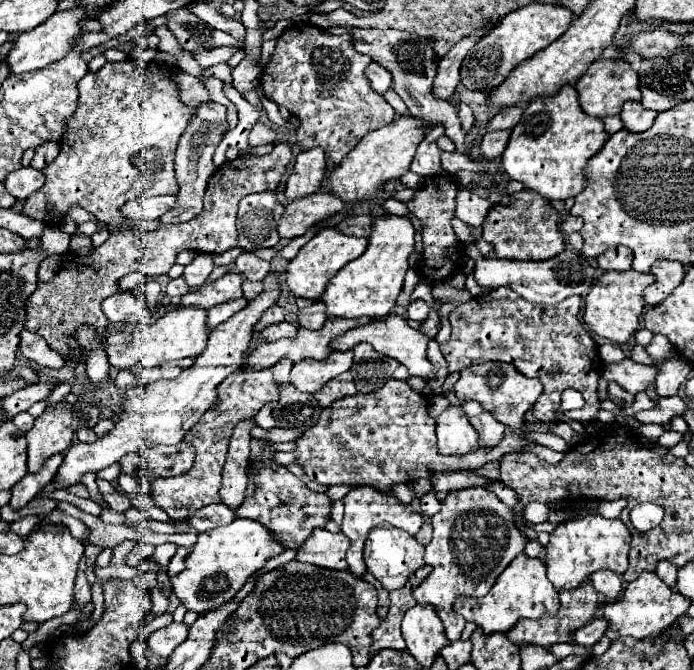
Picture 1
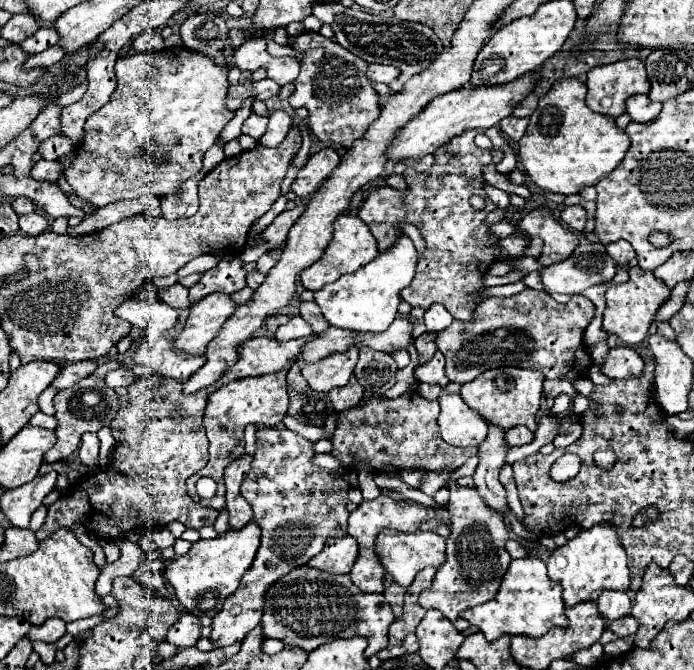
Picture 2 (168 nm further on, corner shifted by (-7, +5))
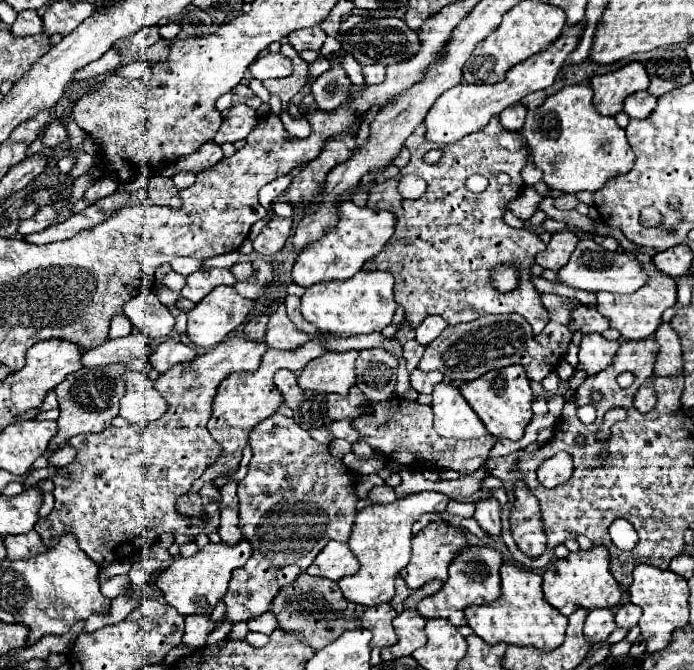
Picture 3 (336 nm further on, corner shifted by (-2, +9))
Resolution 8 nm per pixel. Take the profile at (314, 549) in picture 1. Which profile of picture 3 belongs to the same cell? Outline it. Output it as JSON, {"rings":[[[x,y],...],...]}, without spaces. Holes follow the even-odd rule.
{"rings":[[[329,542],[319,554],[317,560],[307,568],[307,574],[323,576],[329,580],[341,580],[343,576],[355,574],[359,564],[347,542]]]}

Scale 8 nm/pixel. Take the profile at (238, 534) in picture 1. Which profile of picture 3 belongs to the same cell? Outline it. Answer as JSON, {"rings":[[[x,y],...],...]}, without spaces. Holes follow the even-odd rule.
{"rings":[[[241,540],[237,544],[225,544],[225,542],[209,542],[205,548],[201,548],[191,558],[175,558],[169,568],[161,570],[157,578],[157,586],[163,592],[167,604],[177,608],[179,614],[205,614],[209,616],[217,602],[225,596],[227,584],[231,580],[231,572],[239,566],[245,566],[245,562],[251,556],[251,546],[247,540]]]}

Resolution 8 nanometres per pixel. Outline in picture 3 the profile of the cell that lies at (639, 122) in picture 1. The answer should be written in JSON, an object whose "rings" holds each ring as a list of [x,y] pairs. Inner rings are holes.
{"rings":[[[635,92],[631,96],[625,98],[625,108],[623,112],[629,116],[629,118],[647,118],[653,110],[655,110],[655,104],[657,104],[657,98],[655,96],[649,96],[649,92]]]}

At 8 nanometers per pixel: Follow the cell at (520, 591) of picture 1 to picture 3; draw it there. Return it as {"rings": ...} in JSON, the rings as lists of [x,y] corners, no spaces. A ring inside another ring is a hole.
{"rings":[[[503,564],[501,566],[501,598],[483,606],[469,606],[465,608],[467,624],[473,632],[483,638],[487,644],[521,644],[521,646],[535,646],[541,650],[557,648],[565,638],[567,618],[561,616],[541,592],[541,576],[533,570],[521,568],[517,564]]]}

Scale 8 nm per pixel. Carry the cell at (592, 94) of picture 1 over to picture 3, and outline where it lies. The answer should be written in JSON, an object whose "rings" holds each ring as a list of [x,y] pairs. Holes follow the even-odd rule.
{"rings":[[[629,62],[609,74],[593,76],[593,106],[599,114],[615,116],[623,110],[623,100],[639,90],[647,90],[649,76],[641,62]]]}

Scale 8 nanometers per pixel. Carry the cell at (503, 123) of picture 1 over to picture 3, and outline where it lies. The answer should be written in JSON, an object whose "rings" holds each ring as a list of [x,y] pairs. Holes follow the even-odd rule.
{"rings":[[[539,90],[539,92],[531,92],[531,94],[527,94],[527,96],[521,100],[521,104],[525,104],[525,108],[533,110],[533,108],[541,106],[541,104],[543,104],[543,100],[545,100],[545,92],[543,92],[543,90]]]}

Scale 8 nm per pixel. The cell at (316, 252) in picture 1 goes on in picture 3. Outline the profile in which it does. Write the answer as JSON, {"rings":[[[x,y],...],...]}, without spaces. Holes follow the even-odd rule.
{"rings":[[[343,200],[339,204],[339,224],[335,230],[325,234],[321,240],[311,244],[303,254],[297,256],[293,266],[293,282],[299,286],[313,286],[319,282],[331,282],[331,280],[347,280],[353,274],[357,274],[365,260],[373,258],[385,242],[393,236],[395,216],[385,210],[371,210],[367,206],[359,208],[351,200]]]}

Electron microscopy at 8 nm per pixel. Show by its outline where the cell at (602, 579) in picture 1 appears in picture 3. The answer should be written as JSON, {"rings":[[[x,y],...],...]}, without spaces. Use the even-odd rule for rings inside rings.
{"rings":[[[593,608],[593,612],[587,614],[587,620],[585,620],[585,636],[591,644],[599,642],[599,640],[605,640],[617,626],[615,626],[615,620],[613,620],[613,612],[611,608]]]}

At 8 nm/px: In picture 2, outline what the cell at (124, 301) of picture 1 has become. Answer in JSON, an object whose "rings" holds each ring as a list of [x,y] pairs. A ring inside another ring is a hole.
{"rings":[[[132,298],[126,300],[126,304],[118,306],[118,316],[128,320],[132,326],[162,334],[176,326],[180,312],[170,308],[168,304],[162,304],[158,298],[148,298],[148,300]]]}

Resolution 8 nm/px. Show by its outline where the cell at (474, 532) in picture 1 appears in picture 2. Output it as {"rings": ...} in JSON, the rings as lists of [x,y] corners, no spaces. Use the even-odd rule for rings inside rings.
{"rings":[[[452,484],[448,512],[452,534],[448,536],[446,544],[446,564],[438,568],[432,588],[420,594],[418,604],[424,610],[440,610],[460,632],[464,632],[468,628],[468,622],[460,618],[460,612],[484,604],[496,596],[502,576],[506,574],[512,558],[504,548],[508,540],[508,528],[502,514],[490,510],[478,496],[476,488],[462,488]]]}

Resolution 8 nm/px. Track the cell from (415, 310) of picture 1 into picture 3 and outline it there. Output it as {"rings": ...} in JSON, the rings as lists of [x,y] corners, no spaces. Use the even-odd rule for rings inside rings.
{"rings":[[[431,314],[431,316],[427,316],[427,320],[423,320],[417,328],[415,328],[415,332],[417,332],[417,336],[415,336],[415,340],[419,342],[419,344],[431,344],[439,334],[441,334],[441,330],[447,326],[447,322],[441,318],[441,316],[437,316],[437,314]]]}

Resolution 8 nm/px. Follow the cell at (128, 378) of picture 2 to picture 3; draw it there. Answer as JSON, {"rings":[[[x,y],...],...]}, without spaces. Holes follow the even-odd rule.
{"rings":[[[125,372],[125,396],[121,398],[121,416],[131,424],[149,424],[167,410],[165,400],[153,388],[143,372]]]}

